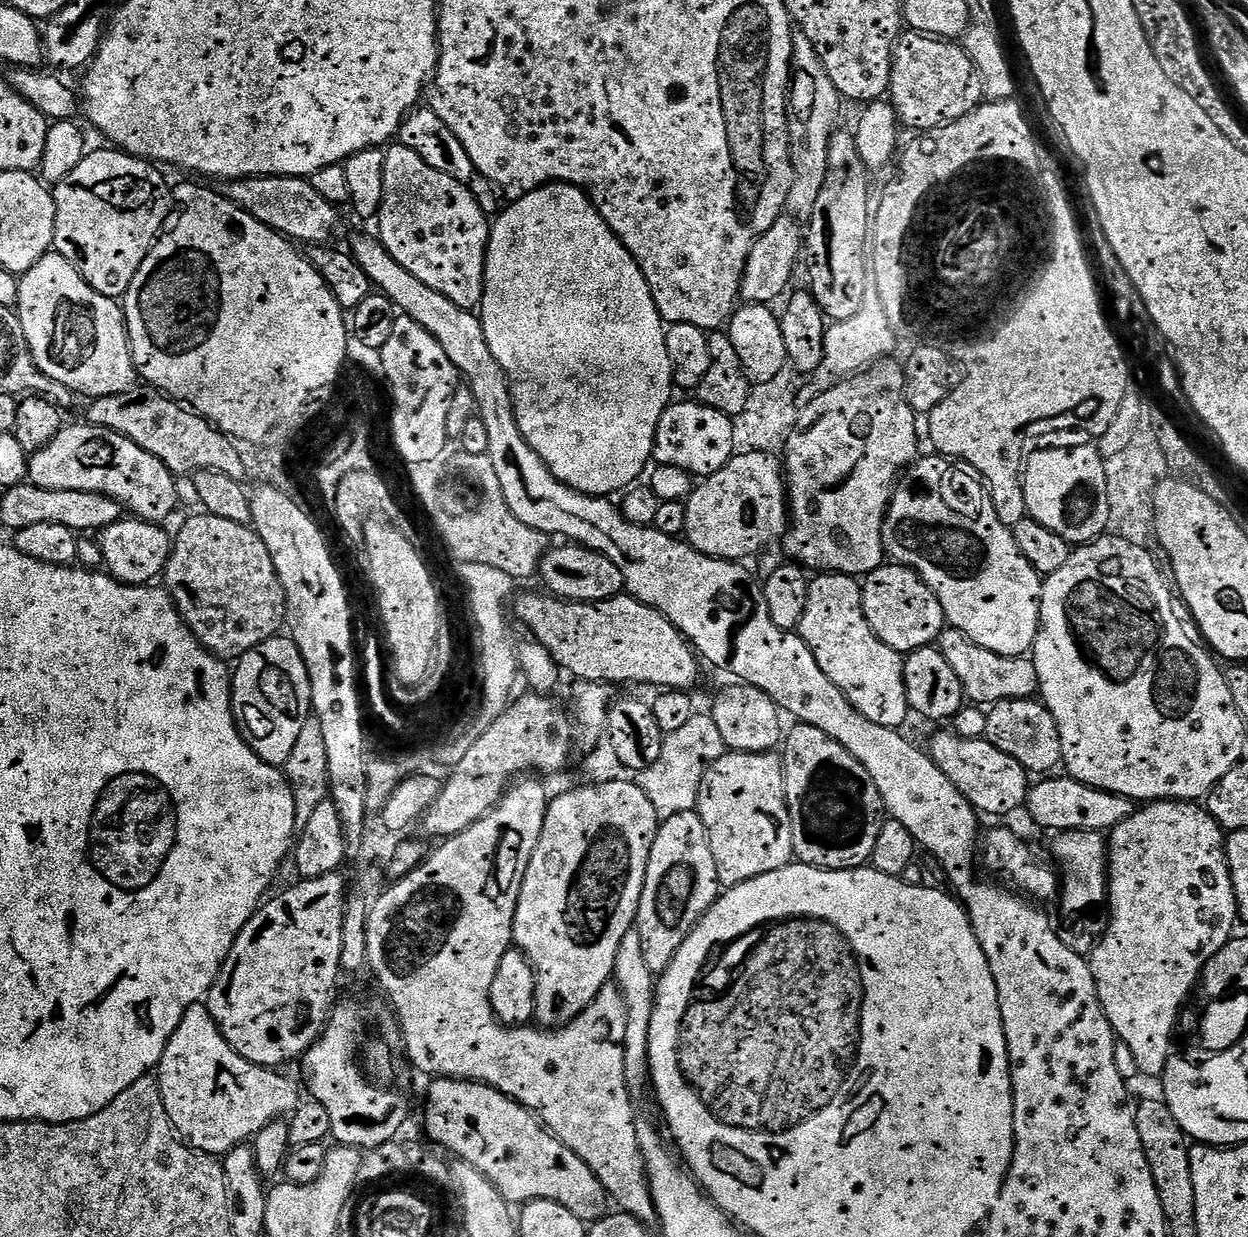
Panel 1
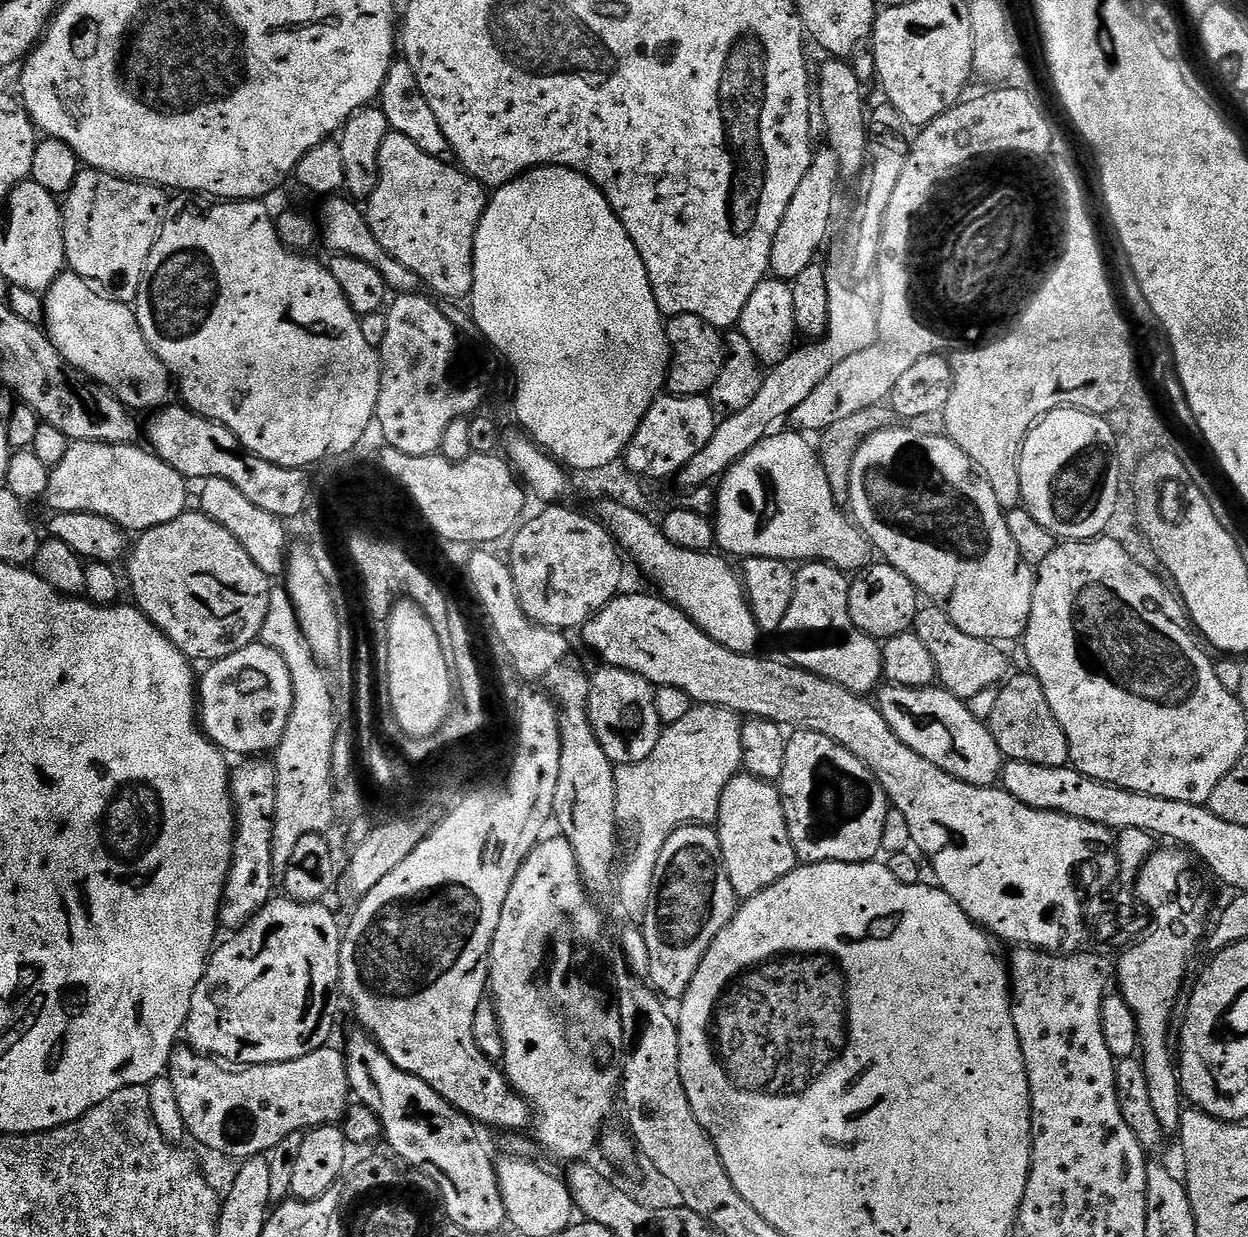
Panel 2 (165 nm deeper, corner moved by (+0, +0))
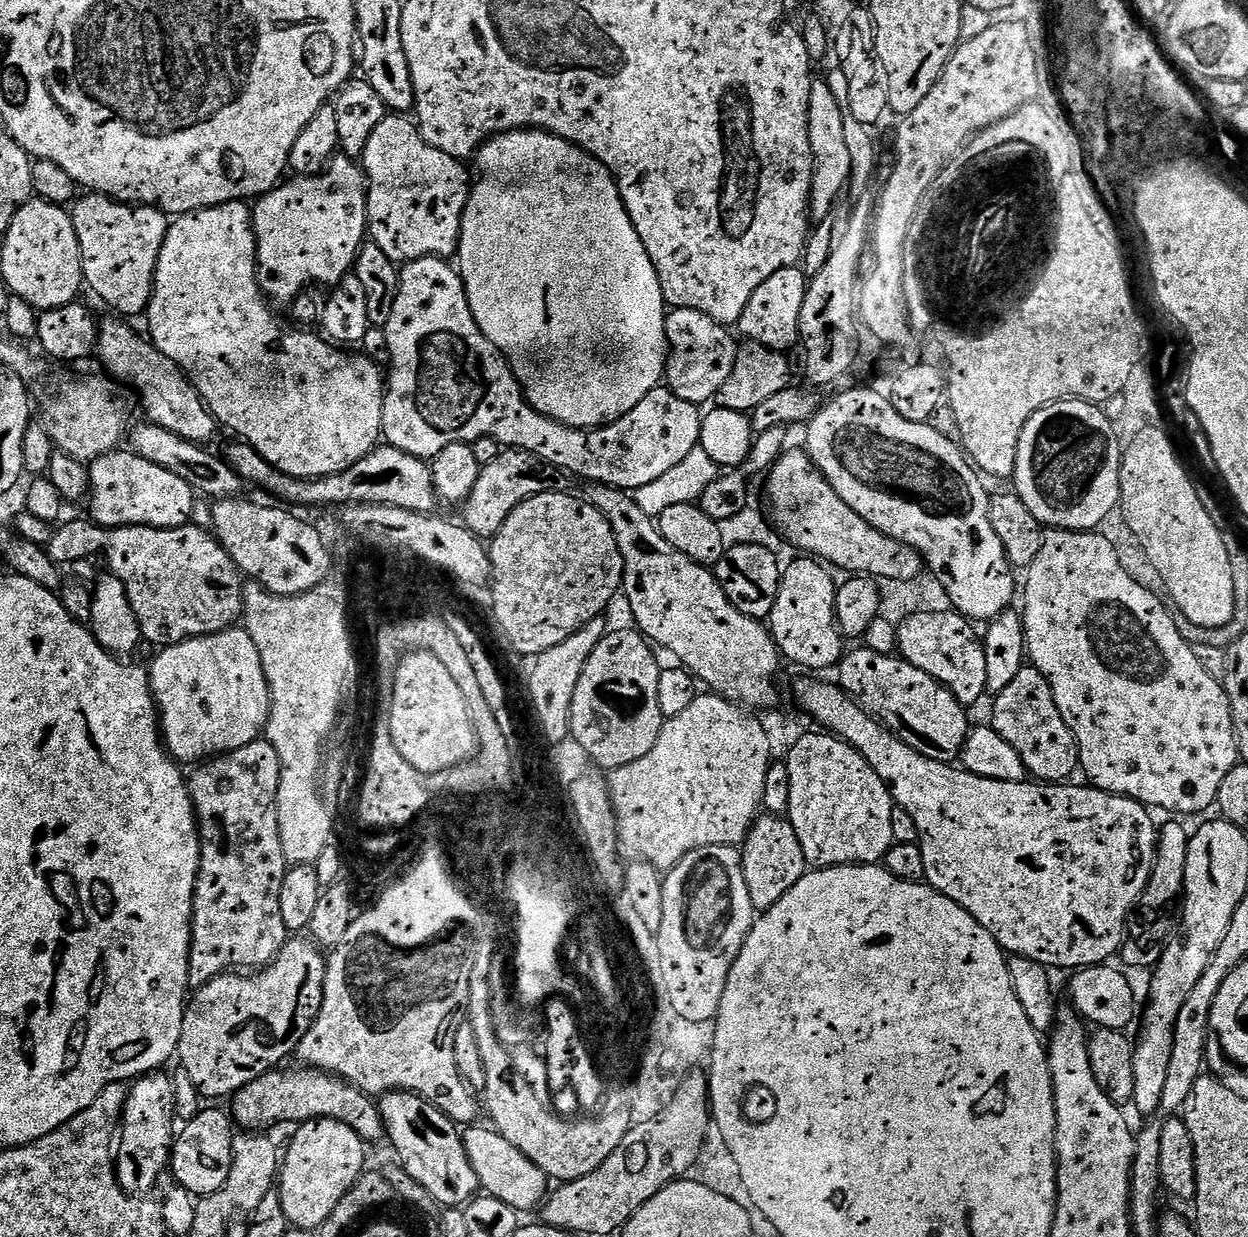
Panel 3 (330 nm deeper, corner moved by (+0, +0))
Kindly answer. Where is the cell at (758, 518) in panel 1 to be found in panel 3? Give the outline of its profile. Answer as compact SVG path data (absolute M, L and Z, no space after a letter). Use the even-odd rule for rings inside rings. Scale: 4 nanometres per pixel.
M792 446L783 451L767 473L766 480L768 504L772 507L770 520L776 531L801 553L812 558L821 558L826 562L830 560L836 567L848 572L844 574L867 574L880 582L912 579L925 571L926 565L918 550L874 530L862 517L854 514L854 510L850 510L850 506L842 502L842 498L838 498L834 486L830 486L826 477L816 469L816 463L803 447Z

